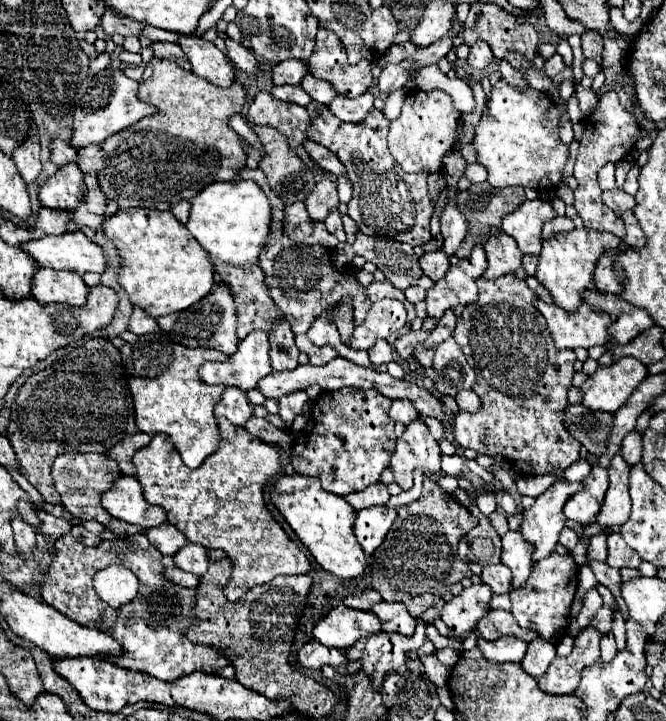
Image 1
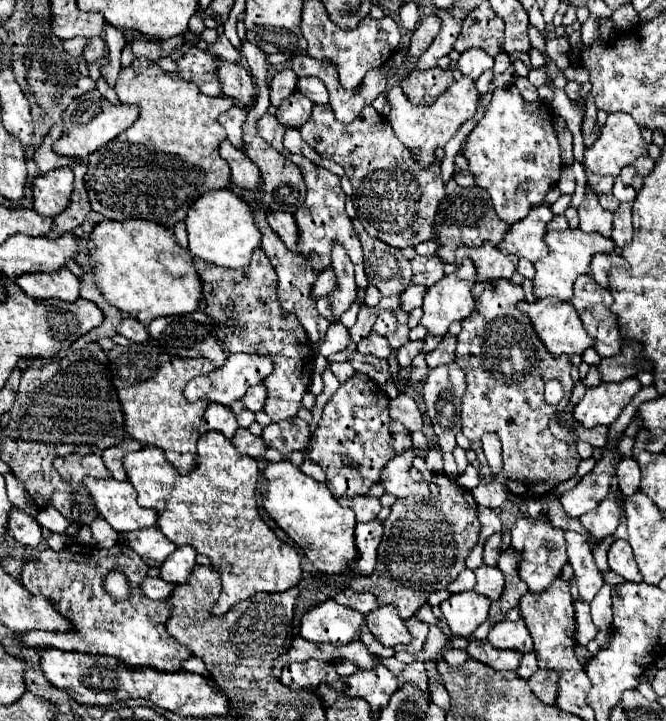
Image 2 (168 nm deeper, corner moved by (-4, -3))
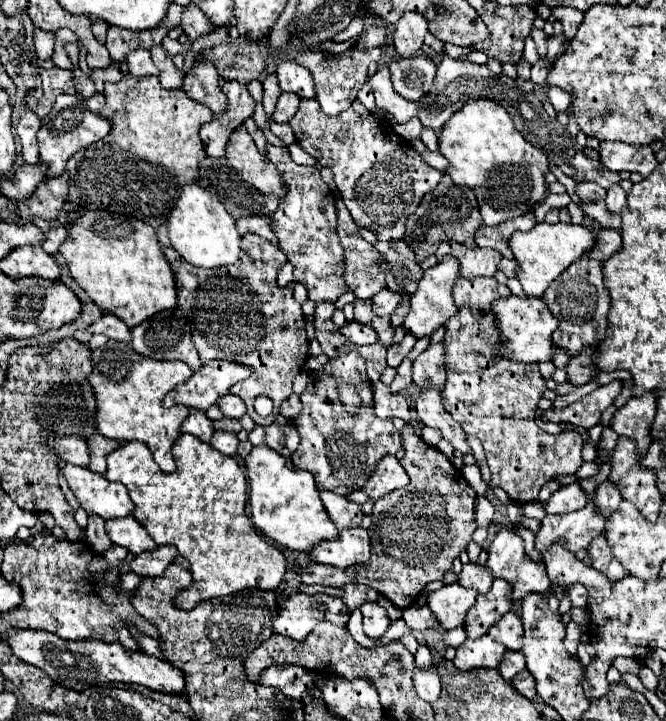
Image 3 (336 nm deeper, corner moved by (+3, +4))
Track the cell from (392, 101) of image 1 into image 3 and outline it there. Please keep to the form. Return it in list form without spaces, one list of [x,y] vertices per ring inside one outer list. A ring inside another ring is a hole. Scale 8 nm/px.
[[[406,12],[394,24],[394,48],[400,58],[416,56],[422,50],[424,36],[428,32],[428,22],[416,12]]]

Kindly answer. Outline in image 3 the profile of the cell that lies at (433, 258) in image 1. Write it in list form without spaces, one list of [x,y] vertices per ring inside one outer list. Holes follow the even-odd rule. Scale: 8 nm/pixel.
[[[398,240],[390,244],[382,258],[386,262],[386,288],[412,296],[424,274],[420,264],[414,260],[414,252],[402,240]]]

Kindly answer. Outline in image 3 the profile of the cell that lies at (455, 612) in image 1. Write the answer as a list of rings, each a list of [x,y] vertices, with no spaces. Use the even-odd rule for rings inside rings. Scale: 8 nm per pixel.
[[[448,584],[428,596],[428,608],[438,618],[444,630],[452,630],[464,624],[468,608],[474,606],[478,592],[462,588],[460,584]]]

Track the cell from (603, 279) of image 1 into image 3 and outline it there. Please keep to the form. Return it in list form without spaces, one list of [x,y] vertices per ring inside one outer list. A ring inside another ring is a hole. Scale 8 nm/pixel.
[[[598,228],[596,230],[596,244],[588,252],[588,256],[604,262],[608,256],[618,252],[620,248],[622,248],[622,240],[620,240],[620,232],[616,228]]]

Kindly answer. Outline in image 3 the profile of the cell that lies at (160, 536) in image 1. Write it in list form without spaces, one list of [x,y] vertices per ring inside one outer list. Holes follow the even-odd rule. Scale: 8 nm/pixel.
[[[132,516],[106,520],[106,532],[114,544],[128,548],[128,552],[132,554],[150,552],[152,548],[156,548],[154,540],[148,536],[148,532],[144,532],[142,524],[138,524]]]

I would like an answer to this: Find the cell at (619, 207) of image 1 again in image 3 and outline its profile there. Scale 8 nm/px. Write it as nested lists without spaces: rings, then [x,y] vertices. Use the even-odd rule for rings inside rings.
[[[580,182],[576,184],[576,194],[580,198],[582,204],[588,204],[588,202],[600,202],[606,198],[606,190],[598,184],[592,184],[592,182]]]

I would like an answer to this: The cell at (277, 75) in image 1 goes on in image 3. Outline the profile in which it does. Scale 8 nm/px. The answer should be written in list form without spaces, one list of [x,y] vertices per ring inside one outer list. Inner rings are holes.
[[[268,74],[266,80],[264,80],[264,100],[262,100],[264,112],[266,112],[268,118],[272,118],[272,112],[274,112],[274,108],[276,108],[276,100],[278,100],[280,92],[282,92],[282,90],[280,90],[280,86],[278,86],[276,76],[274,76],[274,74]]]

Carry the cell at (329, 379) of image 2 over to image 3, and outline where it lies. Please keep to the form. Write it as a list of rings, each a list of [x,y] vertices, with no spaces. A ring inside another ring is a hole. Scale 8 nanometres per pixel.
[[[324,490],[320,492],[320,498],[324,502],[324,508],[326,508],[330,520],[334,520],[334,526],[338,528],[338,532],[360,526],[360,522],[362,522],[360,504],[348,502],[346,496],[338,496],[334,492],[324,492]]]

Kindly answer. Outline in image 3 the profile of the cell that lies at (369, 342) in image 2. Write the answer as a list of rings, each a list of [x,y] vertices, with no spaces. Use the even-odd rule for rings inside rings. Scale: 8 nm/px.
[[[346,322],[340,332],[350,340],[354,342],[356,346],[364,346],[364,344],[374,344],[378,340],[376,332],[370,328],[370,326],[364,326],[360,322]]]

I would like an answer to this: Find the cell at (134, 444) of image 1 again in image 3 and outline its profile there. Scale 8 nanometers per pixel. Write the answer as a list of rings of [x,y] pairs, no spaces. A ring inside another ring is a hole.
[[[94,434],[94,436],[86,438],[86,442],[88,442],[88,450],[90,450],[88,470],[94,470],[96,474],[104,474],[106,472],[106,456],[112,450],[116,450],[120,446],[120,442],[104,438],[102,434]]]

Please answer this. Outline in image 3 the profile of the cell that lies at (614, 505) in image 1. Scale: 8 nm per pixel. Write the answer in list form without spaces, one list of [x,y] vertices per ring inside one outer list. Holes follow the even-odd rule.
[[[592,502],[586,508],[562,514],[562,516],[546,516],[540,522],[540,530],[536,532],[536,550],[546,552],[560,538],[566,540],[566,548],[570,552],[578,552],[588,548],[592,538],[604,532],[604,518],[596,512]]]

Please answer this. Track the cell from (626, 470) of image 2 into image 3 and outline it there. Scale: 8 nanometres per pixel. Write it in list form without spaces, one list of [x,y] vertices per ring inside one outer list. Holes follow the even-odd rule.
[[[608,480],[598,486],[598,490],[596,490],[594,498],[592,498],[592,504],[596,506],[596,510],[598,510],[598,514],[602,518],[608,518],[618,508],[620,502],[622,502],[622,498],[618,494],[618,488],[614,484],[610,484]]]

